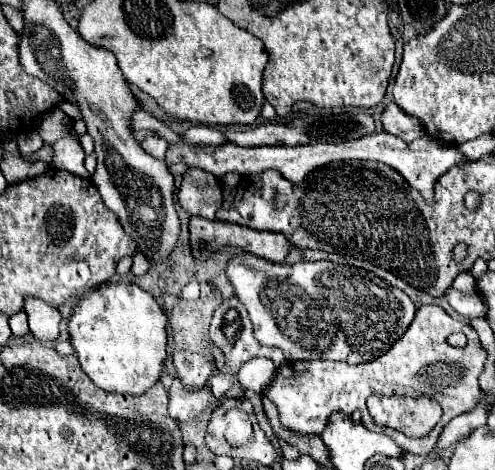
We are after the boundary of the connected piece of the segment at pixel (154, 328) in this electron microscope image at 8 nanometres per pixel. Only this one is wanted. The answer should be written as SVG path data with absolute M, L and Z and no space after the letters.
M128 283L108 285L108 287L102 285L86 293L68 321L72 347L76 349L80 367L92 379L92 383L108 393L128 393L128 395L130 393L142 395L160 379L164 361L168 357L166 355L166 343L168 343L166 327L168 327L168 319L164 311L160 309L160 305L154 301L154 297L146 293L144 289L140 289L138 285L128 285Z

